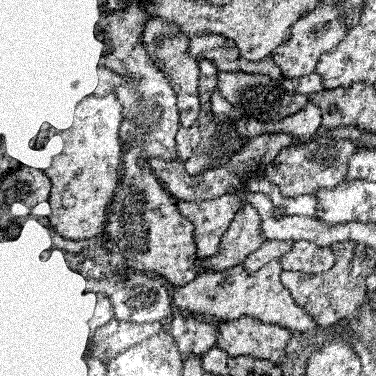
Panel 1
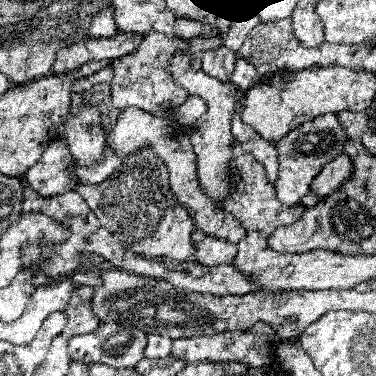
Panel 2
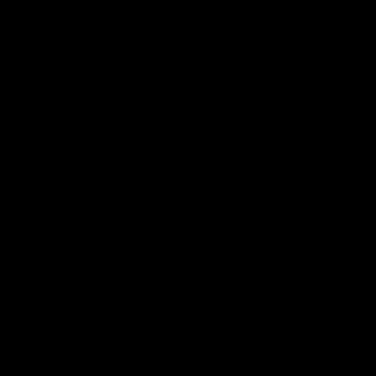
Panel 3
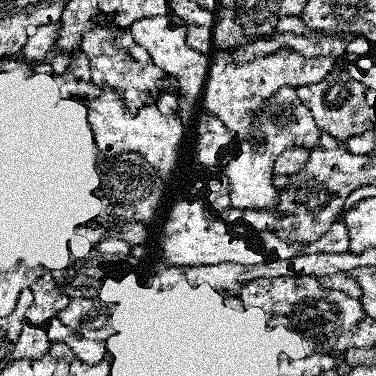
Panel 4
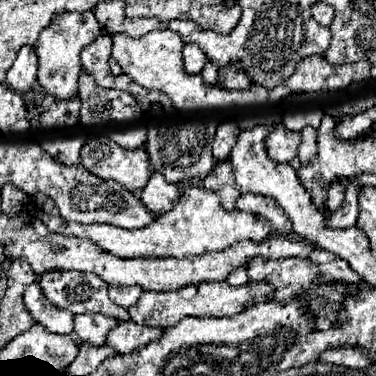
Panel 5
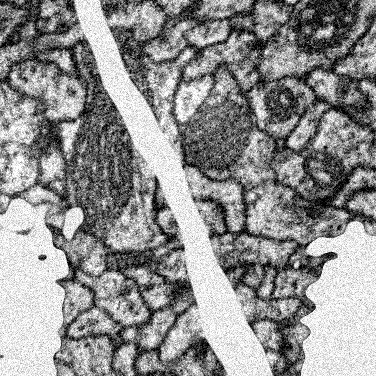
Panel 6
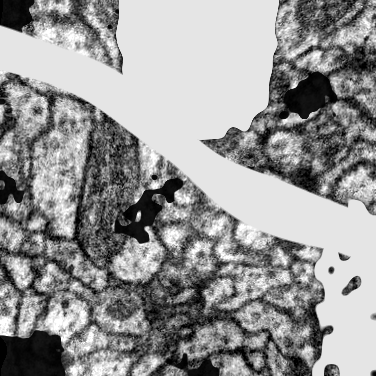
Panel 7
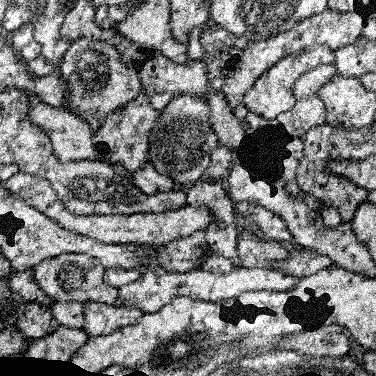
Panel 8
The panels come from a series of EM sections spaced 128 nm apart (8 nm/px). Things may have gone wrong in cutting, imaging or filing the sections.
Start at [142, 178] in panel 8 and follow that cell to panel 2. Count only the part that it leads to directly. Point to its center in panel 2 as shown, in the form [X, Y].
[212, 252]

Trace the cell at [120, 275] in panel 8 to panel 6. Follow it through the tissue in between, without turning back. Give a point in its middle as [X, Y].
[95, 322]

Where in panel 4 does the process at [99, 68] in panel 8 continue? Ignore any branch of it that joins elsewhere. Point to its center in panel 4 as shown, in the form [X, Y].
[114, 68]

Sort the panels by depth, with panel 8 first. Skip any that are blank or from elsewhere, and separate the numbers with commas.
8, 5, 4, 2, 6, 7, 1

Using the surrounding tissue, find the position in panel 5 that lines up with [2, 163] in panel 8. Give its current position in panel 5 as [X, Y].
[4, 173]

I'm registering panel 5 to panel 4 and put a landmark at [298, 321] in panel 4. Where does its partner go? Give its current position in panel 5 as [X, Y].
[313, 312]

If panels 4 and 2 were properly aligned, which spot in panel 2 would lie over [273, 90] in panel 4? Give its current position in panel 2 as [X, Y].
[317, 120]

